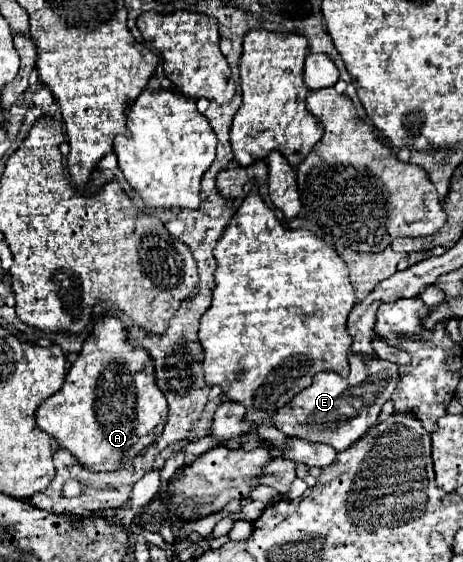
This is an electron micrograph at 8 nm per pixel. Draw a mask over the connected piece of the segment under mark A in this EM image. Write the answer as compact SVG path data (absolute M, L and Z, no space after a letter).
M106 316L104 322L98 324L86 338L62 390L44 400L36 410L36 424L50 438L54 438L58 448L68 450L82 468L90 472L110 472L130 464L144 448L156 442L164 430L166 414L168 404L154 382L154 364L148 358L148 352L142 348L132 348L126 342L124 324L114 316Z

